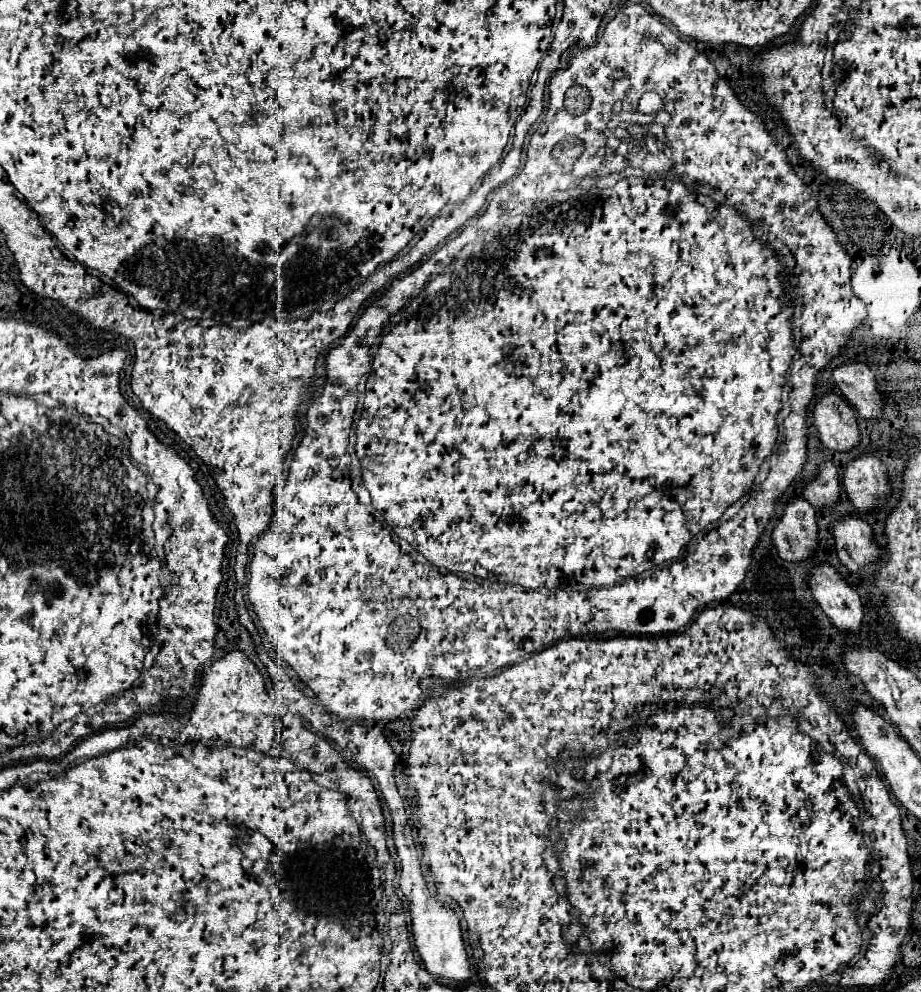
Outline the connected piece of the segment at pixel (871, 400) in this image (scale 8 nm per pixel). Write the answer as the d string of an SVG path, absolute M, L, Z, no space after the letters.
M852 361L832 369L832 379L842 391L842 395L850 401L850 405L860 413L864 419L880 417L882 399L876 389L874 373L868 365Z

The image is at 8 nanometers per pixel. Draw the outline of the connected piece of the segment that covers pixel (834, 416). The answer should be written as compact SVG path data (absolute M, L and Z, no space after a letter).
M822 395L814 405L812 419L824 447L832 451L846 451L858 445L860 433L854 411L840 395Z

